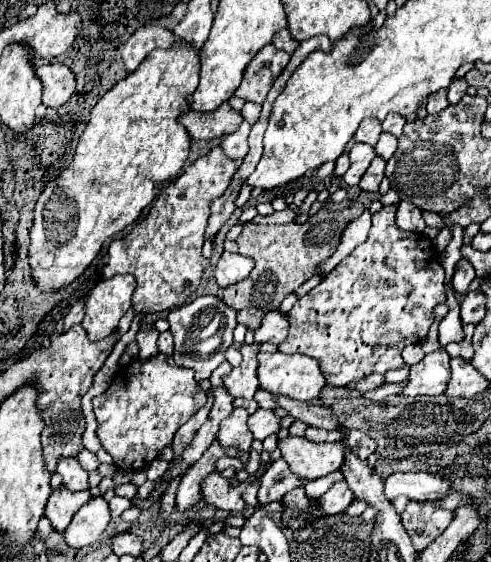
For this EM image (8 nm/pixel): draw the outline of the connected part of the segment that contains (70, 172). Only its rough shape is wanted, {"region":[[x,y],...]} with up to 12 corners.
{"region":[[152,51],[94,105],[34,207],[54,293],[178,175],[198,51]]}

